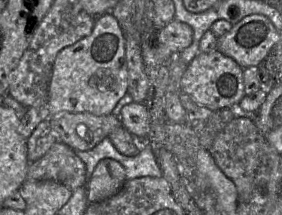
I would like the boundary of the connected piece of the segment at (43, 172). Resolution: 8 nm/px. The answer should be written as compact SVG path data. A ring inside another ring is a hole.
M56 141L38 160L31 162L26 180L52 180L74 191L86 187L88 178L84 162L68 145Z

